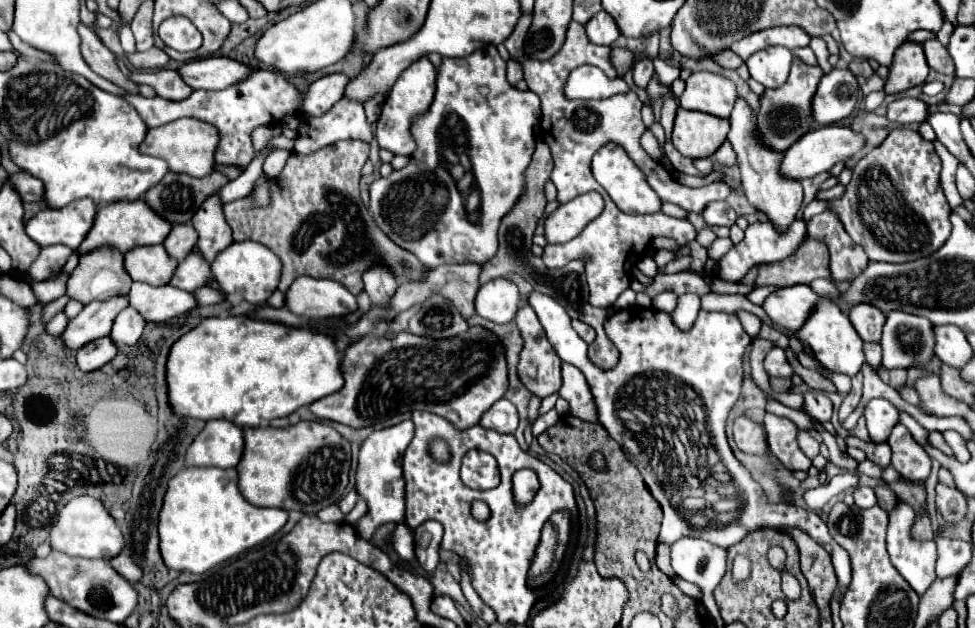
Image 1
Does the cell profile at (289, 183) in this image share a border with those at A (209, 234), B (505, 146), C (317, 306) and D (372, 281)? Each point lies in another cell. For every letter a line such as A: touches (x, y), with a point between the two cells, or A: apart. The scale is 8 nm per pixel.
A: touches (228, 223)
B: touches (393, 241)
C: touches (321, 278)
D: touches (381, 264)

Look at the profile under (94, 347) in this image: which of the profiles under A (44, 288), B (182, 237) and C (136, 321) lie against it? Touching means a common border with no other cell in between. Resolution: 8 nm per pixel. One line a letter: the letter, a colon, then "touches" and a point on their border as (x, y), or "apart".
A: apart
B: apart
C: touches (112, 340)

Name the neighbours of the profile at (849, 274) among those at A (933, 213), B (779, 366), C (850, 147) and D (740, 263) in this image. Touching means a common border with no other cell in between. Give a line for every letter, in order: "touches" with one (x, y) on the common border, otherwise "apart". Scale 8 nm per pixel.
A: touches (844, 229)
B: apart
C: apart
D: touches (806, 229)

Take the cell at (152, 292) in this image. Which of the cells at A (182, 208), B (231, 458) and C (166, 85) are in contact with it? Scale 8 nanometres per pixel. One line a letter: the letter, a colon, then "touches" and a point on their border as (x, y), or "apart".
A: apart
B: apart
C: apart

